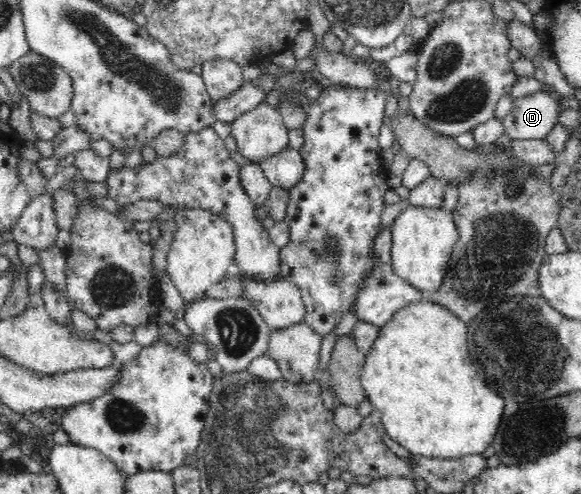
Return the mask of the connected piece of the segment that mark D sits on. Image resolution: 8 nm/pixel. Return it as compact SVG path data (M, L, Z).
M547 92L519 97L502 119L504 133L513 140L544 140L558 123L559 111L556 97Z

